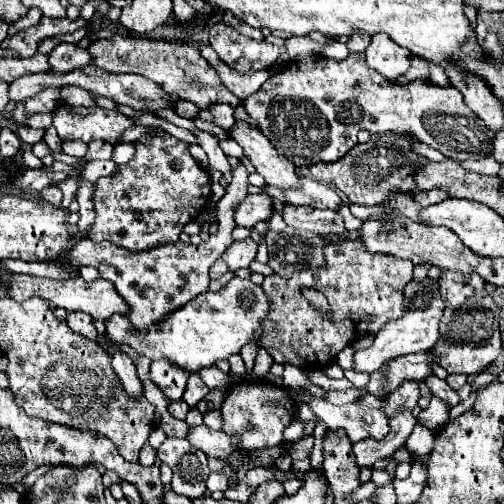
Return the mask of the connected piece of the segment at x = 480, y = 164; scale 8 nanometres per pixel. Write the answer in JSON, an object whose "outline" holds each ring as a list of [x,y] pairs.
{"outline":[[[491,154],[481,160],[469,160],[469,162],[465,162],[465,166],[467,166],[467,170],[477,172],[477,174],[485,174],[485,176],[495,176],[501,168],[501,164]]]}

